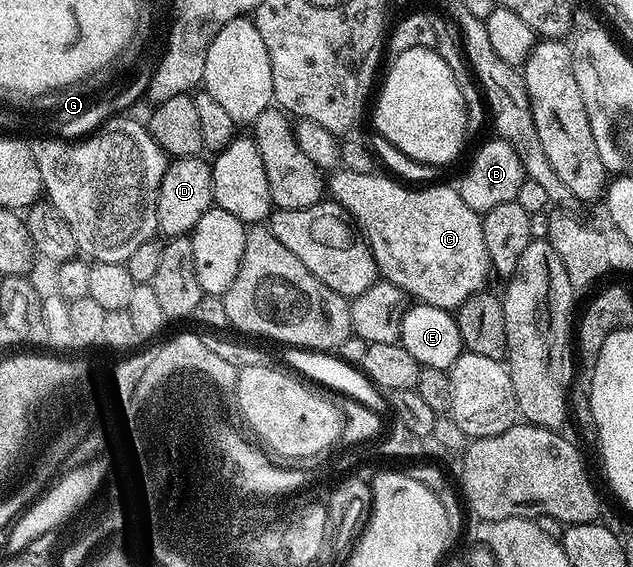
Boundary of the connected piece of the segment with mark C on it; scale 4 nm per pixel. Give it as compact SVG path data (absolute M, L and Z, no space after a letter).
M345 168L333 172L330 177L331 200L338 202L358 226L374 255L376 268L383 280L394 283L417 302L449 311L459 309L467 297L485 288L484 280L490 277L481 214L473 211L462 199L459 188L452 186L451 189L448 185L437 183L427 187L409 187L391 176L379 177L378 173L359 173Z

